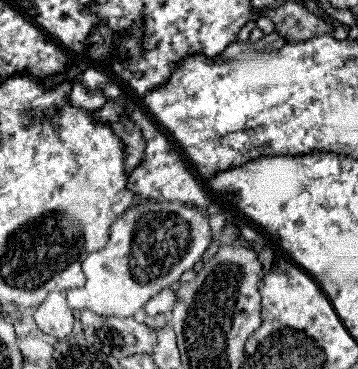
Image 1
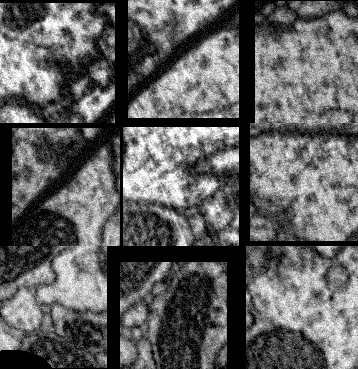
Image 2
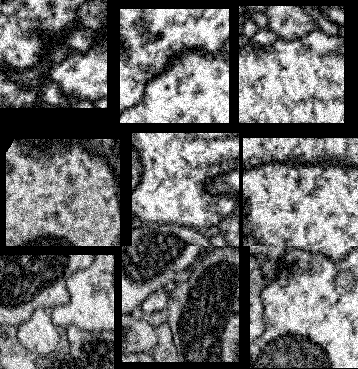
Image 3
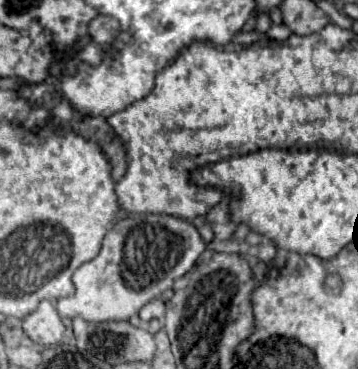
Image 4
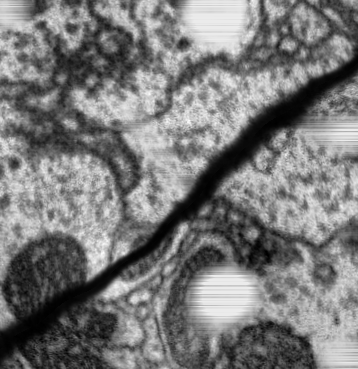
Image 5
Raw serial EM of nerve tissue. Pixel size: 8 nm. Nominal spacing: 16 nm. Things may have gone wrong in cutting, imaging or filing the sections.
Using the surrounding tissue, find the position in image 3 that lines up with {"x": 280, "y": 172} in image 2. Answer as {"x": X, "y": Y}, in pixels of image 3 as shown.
{"x": 281, "y": 202}

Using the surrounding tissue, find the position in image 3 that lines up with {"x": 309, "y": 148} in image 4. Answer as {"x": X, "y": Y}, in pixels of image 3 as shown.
{"x": 313, "y": 163}

